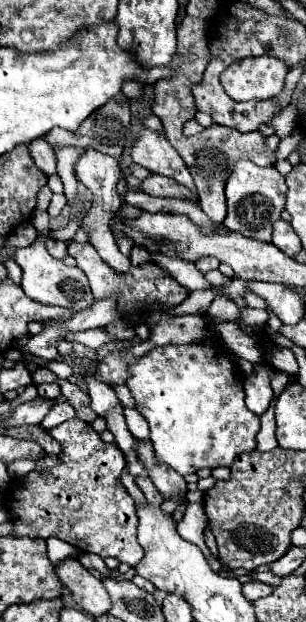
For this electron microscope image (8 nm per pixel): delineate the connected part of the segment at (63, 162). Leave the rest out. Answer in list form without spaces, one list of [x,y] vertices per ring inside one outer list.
[[[56,146],[54,154],[56,154],[56,174],[60,176],[60,180],[64,184],[64,194],[70,204],[76,204],[78,202],[78,180],[76,180],[74,166],[76,166],[78,158],[84,154],[84,149]]]

